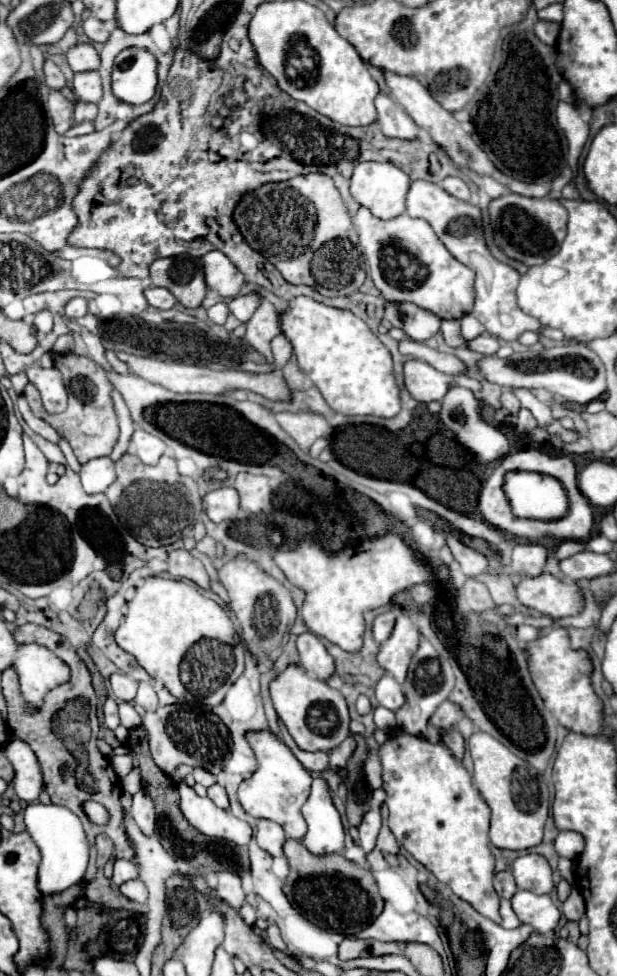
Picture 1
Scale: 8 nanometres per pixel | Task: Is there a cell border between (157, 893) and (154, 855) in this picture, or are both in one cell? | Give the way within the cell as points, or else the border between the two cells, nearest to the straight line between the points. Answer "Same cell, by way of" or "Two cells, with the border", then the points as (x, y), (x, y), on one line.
Same cell, by way of (157, 874)

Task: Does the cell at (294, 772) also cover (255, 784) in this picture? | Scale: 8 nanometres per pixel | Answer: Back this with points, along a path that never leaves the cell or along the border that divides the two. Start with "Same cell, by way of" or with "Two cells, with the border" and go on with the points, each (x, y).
Same cell, by way of (280, 776)

